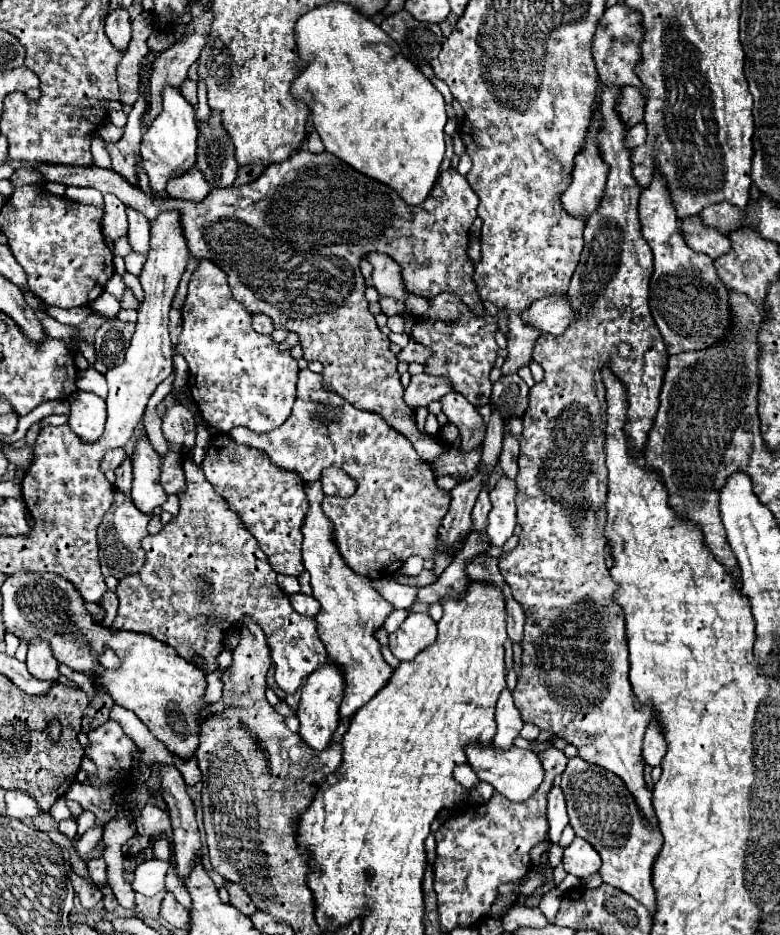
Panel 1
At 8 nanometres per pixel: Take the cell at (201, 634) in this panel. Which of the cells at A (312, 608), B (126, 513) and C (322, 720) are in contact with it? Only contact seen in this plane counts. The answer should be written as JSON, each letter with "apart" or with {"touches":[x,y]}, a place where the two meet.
{"A":{"touches":[296,610]},"B":{"touches":[144,559]},"C":{"touches":[314,671]}}

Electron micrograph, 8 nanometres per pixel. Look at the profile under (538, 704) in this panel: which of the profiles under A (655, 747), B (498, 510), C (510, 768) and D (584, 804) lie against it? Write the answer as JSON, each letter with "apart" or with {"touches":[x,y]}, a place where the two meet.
{"A":{"touches":[642,740]},"B":{"touches":[515,501]},"C":"apart","D":{"touches":[625,785]}}

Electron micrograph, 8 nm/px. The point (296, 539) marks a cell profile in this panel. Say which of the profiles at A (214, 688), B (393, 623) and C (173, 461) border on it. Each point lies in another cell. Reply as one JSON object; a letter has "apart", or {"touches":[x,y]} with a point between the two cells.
{"A":"apart","B":"apart","C":"apart"}

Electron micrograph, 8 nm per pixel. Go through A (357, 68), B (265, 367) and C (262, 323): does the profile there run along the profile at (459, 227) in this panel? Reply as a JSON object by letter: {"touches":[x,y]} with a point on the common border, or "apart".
{"A":{"touches":[381,182]},"B":{"touches":[228,284]},"C":{"touches":[268,316]}}

